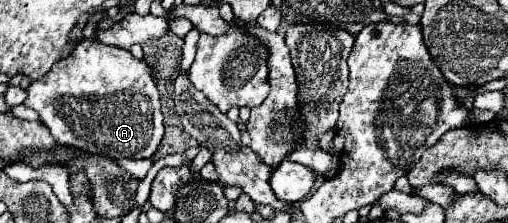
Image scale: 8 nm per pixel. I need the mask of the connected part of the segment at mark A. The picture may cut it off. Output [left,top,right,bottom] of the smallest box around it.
[24,39,164,159]

